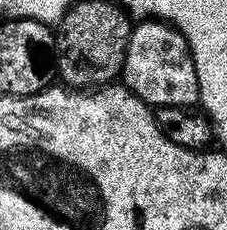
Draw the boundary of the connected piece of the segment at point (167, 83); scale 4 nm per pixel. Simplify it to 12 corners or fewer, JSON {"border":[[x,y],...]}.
{"border":[[156,19],[133,25],[120,80],[150,107],[193,109],[187,39]]}

